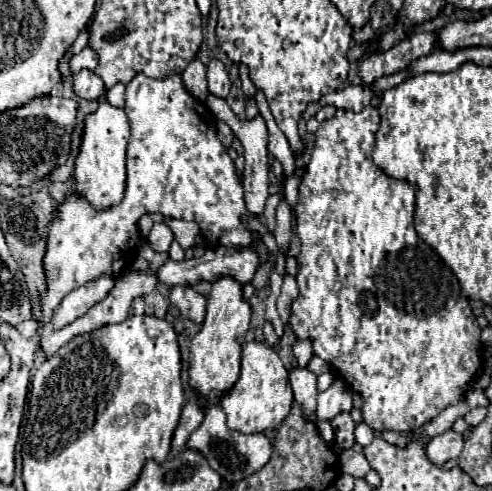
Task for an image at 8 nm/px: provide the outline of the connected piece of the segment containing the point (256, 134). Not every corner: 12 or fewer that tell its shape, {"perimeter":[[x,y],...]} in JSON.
{"perimeter":[[224,98],[212,114],[244,146],[244,200],[262,214],[268,198],[268,128],[262,114],[240,122]]}

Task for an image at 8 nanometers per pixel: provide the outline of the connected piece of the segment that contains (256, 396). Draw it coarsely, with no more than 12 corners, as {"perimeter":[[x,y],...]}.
{"perimeter":[[242,346],[238,382],[220,400],[228,428],[276,430],[292,388],[276,350]]}

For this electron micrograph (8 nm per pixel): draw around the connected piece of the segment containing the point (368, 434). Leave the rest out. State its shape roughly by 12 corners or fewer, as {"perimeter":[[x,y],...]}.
{"perimeter":[[364,422],[356,426],[354,436],[360,446],[374,440],[374,430]]}

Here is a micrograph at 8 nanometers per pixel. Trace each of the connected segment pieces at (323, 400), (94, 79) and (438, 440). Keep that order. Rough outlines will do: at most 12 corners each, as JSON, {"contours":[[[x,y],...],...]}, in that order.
{"contours":[[[336,380],[318,394],[318,420],[353,408],[352,388]],[[96,72],[72,74],[74,90],[88,100],[106,98]],[[446,430],[426,444],[426,456],[442,466],[458,458],[464,436]]]}

